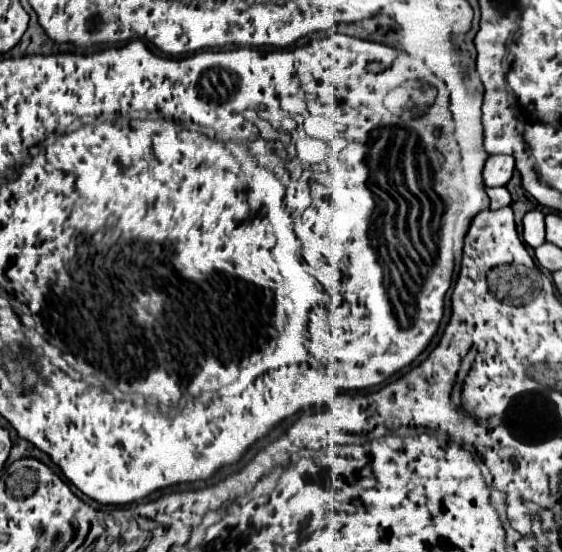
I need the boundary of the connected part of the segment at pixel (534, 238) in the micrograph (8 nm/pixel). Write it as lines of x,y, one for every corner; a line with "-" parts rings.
532,210
524,216
524,242
532,248
538,248
546,242
546,224
544,224
544,212

